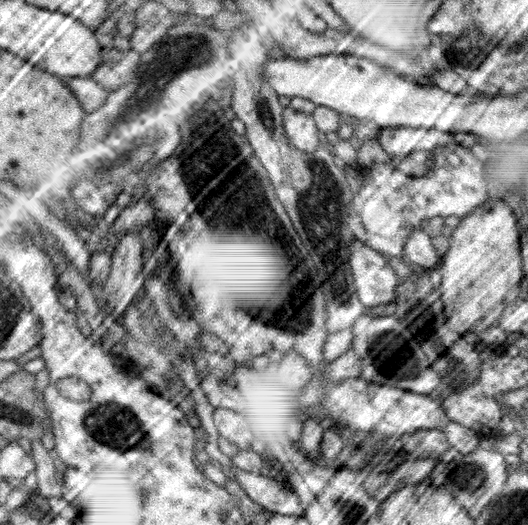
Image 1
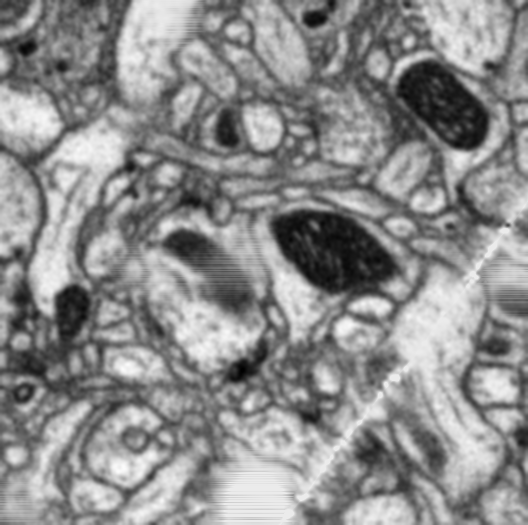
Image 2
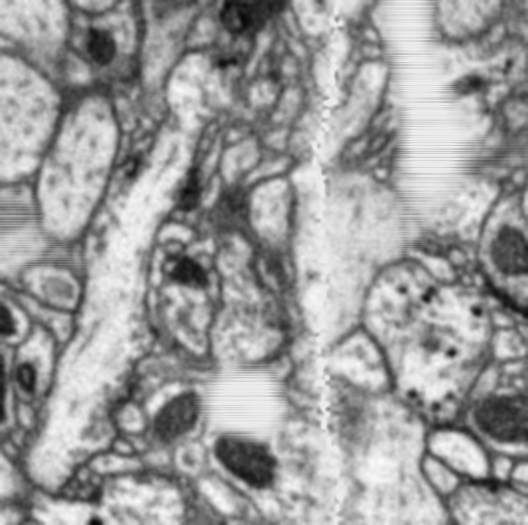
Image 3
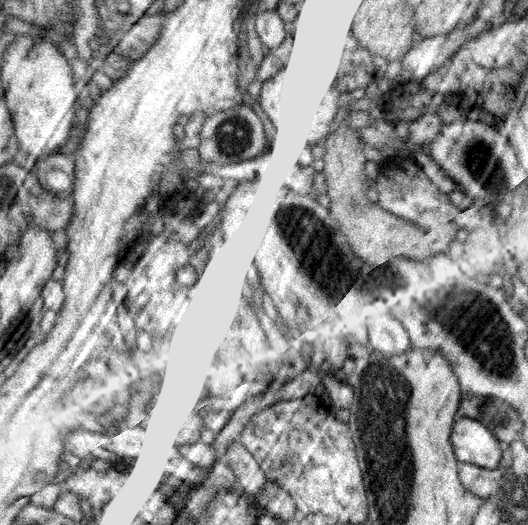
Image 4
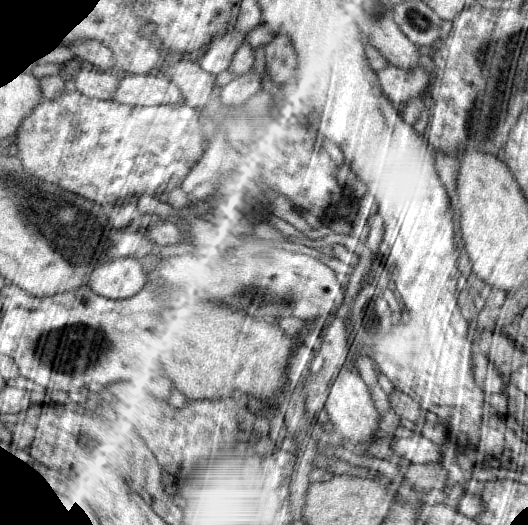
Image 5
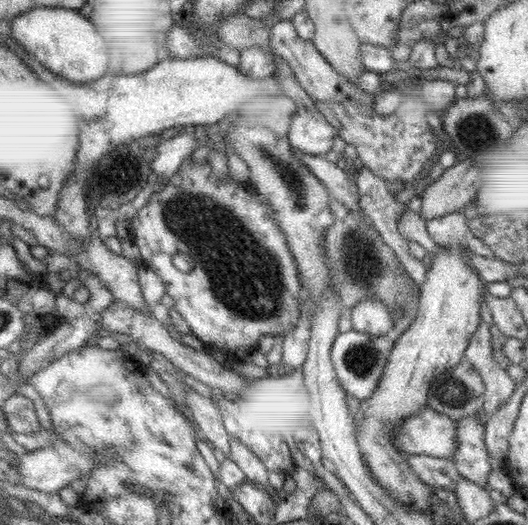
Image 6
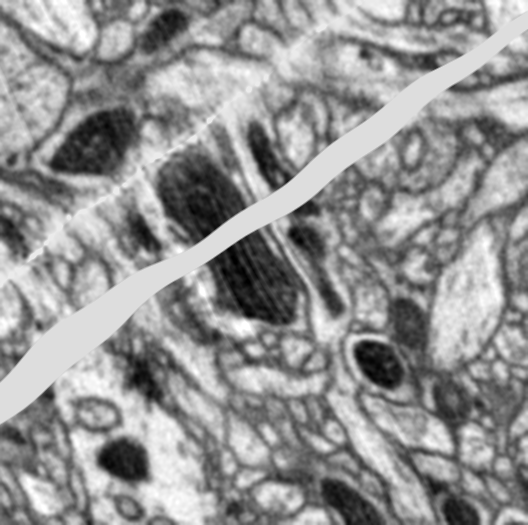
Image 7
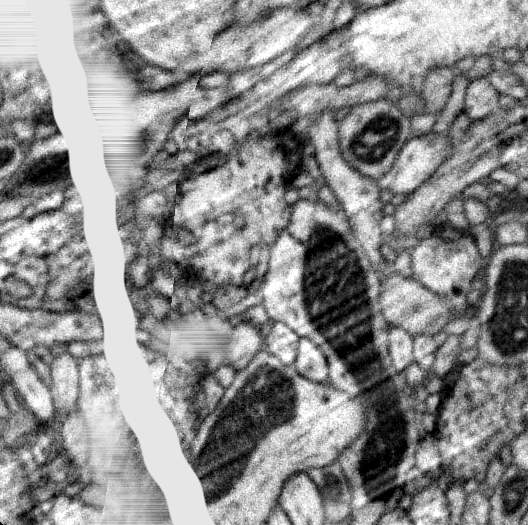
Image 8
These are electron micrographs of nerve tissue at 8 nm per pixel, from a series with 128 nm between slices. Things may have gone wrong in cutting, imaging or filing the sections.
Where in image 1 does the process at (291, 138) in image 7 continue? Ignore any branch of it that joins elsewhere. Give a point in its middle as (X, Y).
(300, 129)

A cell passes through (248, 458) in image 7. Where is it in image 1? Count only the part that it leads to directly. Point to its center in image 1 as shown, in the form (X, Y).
(234, 427)

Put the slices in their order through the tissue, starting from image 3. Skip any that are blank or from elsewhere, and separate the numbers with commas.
3, 5, 4, 8, 2, 6, 7, 1

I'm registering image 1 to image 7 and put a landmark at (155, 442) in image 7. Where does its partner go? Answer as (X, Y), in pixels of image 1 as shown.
(139, 419)

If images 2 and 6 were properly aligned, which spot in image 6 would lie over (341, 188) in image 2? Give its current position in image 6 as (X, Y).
(379, 202)

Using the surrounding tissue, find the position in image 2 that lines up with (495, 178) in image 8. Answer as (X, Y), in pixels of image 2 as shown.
(321, 58)

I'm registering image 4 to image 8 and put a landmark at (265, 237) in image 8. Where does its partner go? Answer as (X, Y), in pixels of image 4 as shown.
(253, 281)

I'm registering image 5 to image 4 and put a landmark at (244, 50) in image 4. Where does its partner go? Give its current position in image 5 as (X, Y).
(416, 412)

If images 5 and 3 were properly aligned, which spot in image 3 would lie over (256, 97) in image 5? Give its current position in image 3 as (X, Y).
(152, 404)

